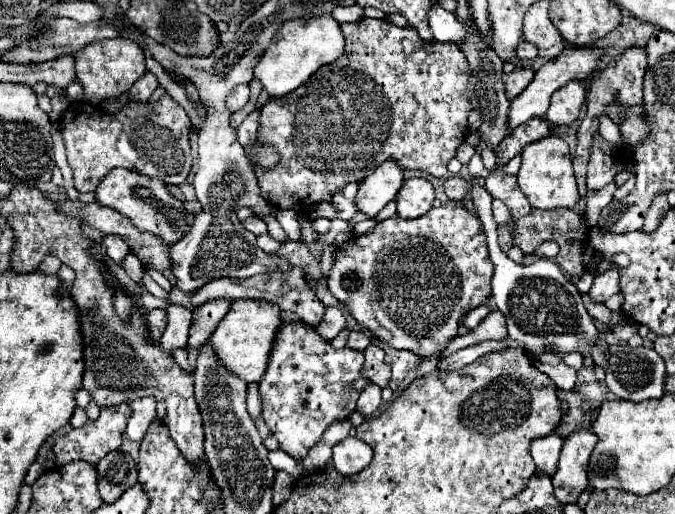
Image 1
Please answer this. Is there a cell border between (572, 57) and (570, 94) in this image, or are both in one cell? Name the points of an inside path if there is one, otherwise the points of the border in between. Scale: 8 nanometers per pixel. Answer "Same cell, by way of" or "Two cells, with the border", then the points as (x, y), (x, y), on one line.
Two cells, with the border (545, 119), (546, 112), (550, 107), (550, 100), (552, 94), (554, 94), (556, 90), (559, 90), (560, 88), (566, 86), (568, 82), (582, 81)

